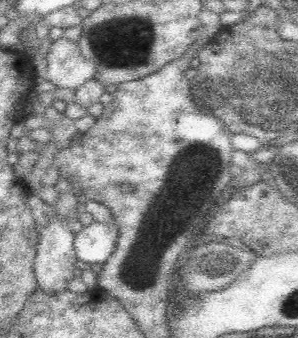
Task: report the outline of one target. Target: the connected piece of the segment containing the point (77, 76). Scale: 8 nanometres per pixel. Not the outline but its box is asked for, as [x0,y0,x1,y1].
[42,37,98,90]

